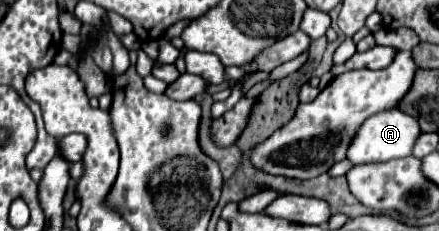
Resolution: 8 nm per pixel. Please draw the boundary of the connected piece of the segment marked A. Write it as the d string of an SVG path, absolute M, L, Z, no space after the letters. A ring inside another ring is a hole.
M391 109L391 111L381 111L373 117L369 117L359 133L355 135L349 151L347 151L347 159L353 165L363 165L363 163L383 163L389 159L401 159L401 157L409 157L415 145L415 139L419 139L421 129L419 123L415 123L415 119L399 109Z

